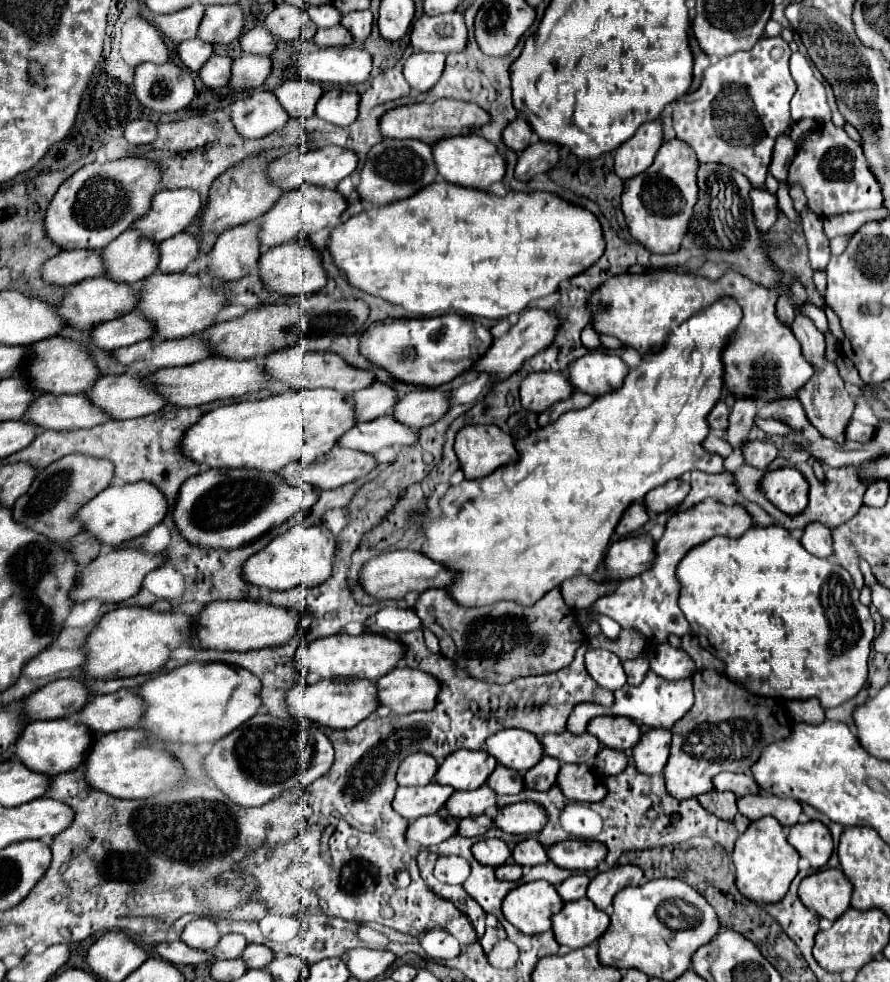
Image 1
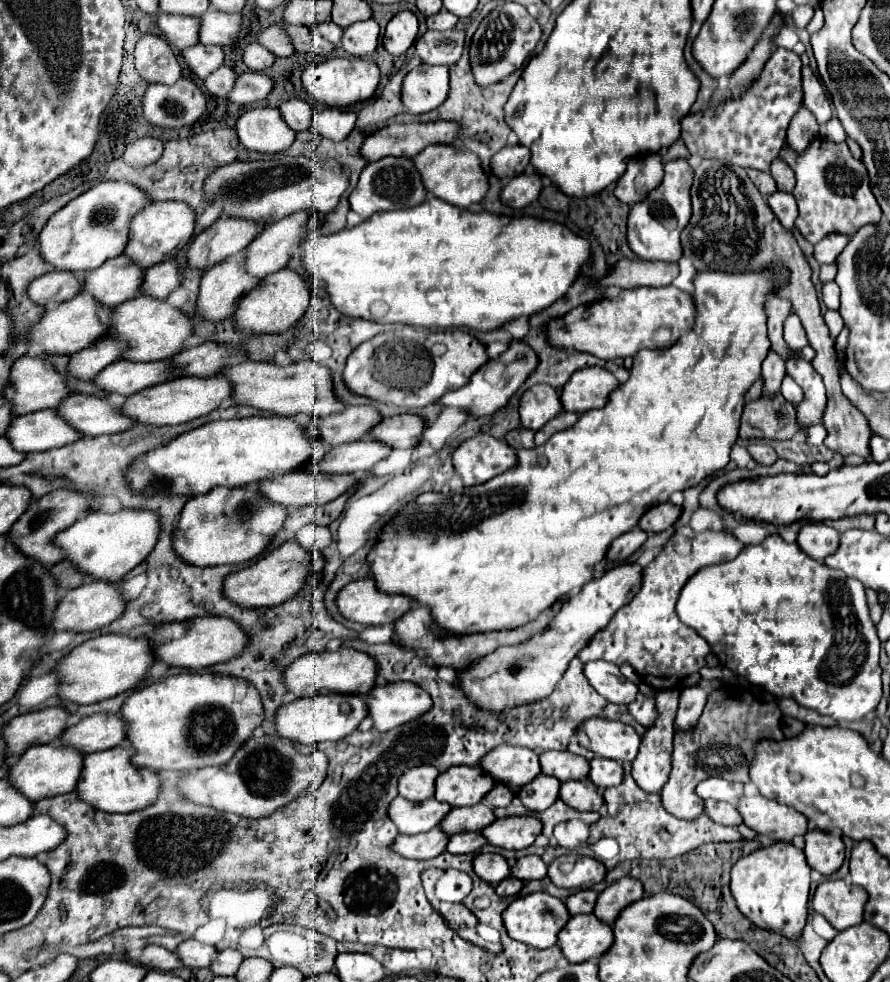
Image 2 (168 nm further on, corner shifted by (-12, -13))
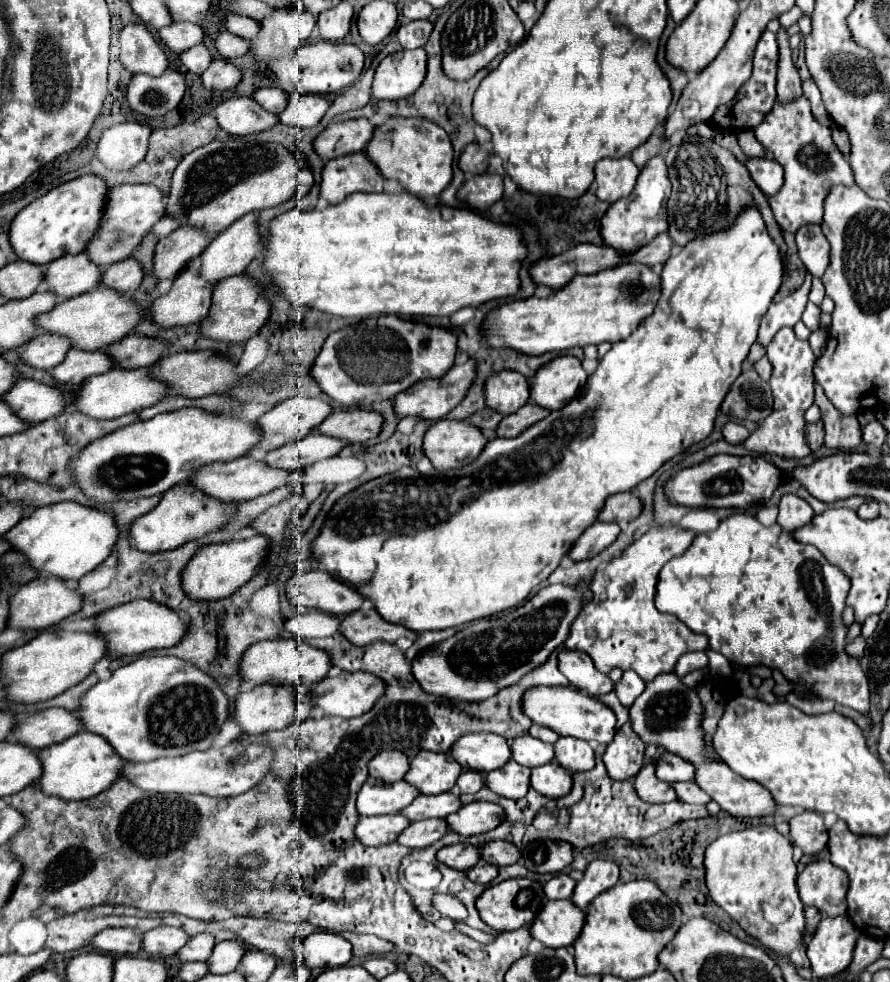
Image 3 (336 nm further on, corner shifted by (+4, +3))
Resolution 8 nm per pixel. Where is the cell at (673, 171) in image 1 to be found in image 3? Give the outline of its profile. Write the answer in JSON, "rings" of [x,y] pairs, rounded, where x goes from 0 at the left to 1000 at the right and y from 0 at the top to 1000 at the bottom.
{"rings":[[[737,157],[726,165],[726,169],[719,173],[719,183],[712,191],[712,196],[706,202],[699,202],[690,206],[683,216],[676,222],[676,242],[679,248],[697,255],[697,257],[710,257],[724,248],[730,248],[735,240],[751,234],[748,226],[748,202],[753,200],[753,183],[751,183],[751,171],[746,167],[746,159]]]}

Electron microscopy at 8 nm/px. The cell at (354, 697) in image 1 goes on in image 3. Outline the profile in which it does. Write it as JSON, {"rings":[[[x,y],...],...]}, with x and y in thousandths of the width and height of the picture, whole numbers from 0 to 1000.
{"rings":[[[294,697],[267,707],[261,731],[270,737],[274,747],[297,747],[301,743],[317,743],[333,733],[344,733],[351,729],[351,723],[351,717],[346,717],[346,701]]]}

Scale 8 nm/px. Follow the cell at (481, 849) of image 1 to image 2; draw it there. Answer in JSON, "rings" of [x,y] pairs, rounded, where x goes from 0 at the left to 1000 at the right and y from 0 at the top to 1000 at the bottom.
{"rings":[[[537,870],[530,876],[530,886],[546,898],[560,900],[573,892],[573,882],[562,870]]]}

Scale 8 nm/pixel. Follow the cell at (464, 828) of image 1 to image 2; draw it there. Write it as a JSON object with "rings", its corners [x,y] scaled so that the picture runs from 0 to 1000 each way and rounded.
{"rings":[[[521,847],[503,853],[501,868],[506,870],[530,870],[537,868],[546,859],[544,851],[539,847]]]}

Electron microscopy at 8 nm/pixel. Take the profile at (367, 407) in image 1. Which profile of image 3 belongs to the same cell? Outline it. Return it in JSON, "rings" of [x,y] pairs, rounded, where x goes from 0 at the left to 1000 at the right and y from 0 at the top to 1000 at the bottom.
{"rings":[[[342,403],[324,405],[288,428],[288,434],[294,440],[290,456],[308,458],[324,450],[333,450],[351,436],[360,434],[369,422],[373,422],[373,413],[364,407]]]}

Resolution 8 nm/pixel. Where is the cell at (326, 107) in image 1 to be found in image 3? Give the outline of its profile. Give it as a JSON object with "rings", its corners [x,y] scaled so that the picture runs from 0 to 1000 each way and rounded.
{"rings":[[[328,94],[324,98],[324,108],[312,118],[317,126],[326,126],[333,130],[353,130],[371,110],[371,102],[362,98],[342,98],[337,94]]]}

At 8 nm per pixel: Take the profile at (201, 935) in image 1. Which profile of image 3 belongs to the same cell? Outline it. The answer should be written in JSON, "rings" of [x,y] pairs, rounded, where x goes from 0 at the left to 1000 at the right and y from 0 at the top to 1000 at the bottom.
{"rings":[[[178,943],[169,949],[162,949],[160,953],[160,965],[173,974],[193,974],[198,971],[209,959],[213,957],[213,953],[204,947],[204,945],[196,945],[196,943]]]}

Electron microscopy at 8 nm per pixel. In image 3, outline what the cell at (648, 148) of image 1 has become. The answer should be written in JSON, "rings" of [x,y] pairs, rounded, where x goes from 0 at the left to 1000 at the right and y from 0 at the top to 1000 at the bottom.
{"rings":[[[708,159],[679,161],[670,167],[670,200],[681,206],[692,206],[710,198],[717,181],[717,171]]]}

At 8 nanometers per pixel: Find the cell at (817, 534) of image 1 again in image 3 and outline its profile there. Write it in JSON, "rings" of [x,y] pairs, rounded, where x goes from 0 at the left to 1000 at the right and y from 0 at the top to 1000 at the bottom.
{"rings":[[[883,503],[876,509],[876,523],[874,523],[874,534],[883,542],[892,542],[906,534],[910,534],[915,527],[915,519],[897,505]]]}

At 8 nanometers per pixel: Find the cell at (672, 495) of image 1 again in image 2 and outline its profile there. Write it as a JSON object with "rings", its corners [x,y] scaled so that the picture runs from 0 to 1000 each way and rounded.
{"rings":[[[746,513],[737,515],[737,517],[730,517],[728,521],[724,521],[724,525],[719,527],[719,534],[717,538],[721,538],[726,544],[733,544],[733,542],[744,542],[751,538],[751,527],[748,527],[748,517]]]}

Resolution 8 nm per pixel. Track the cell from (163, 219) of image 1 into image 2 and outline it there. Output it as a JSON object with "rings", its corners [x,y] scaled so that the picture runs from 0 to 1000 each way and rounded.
{"rings":[[[193,204],[169,206],[164,212],[160,212],[148,222],[146,240],[144,240],[144,248],[139,253],[139,259],[157,273],[169,273],[171,269],[187,267],[191,263],[196,263],[198,257],[204,255],[211,248],[211,244],[216,242],[218,222],[220,222],[220,218],[207,206],[193,206]]]}

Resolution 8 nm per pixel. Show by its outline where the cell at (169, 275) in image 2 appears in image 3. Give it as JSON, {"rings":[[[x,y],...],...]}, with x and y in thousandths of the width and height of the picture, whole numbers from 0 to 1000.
{"rings":[[[144,263],[137,265],[135,269],[126,269],[126,273],[119,273],[117,281],[115,281],[115,289],[133,295],[137,299],[146,299],[151,295],[155,295],[155,291],[162,285],[162,275],[157,271],[157,267],[153,263]]]}

